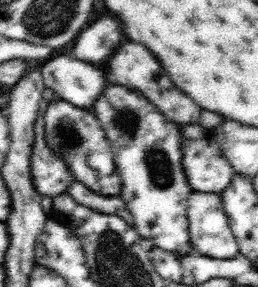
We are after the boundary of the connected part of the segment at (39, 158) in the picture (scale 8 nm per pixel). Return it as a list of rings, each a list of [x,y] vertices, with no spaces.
[[[45,88],[39,104],[39,114],[34,123],[34,136],[30,151],[30,176],[34,190],[40,197],[55,197],[66,190],[66,185],[74,177],[65,164],[57,159],[44,140],[44,111],[48,103],[58,97],[50,89]]]

